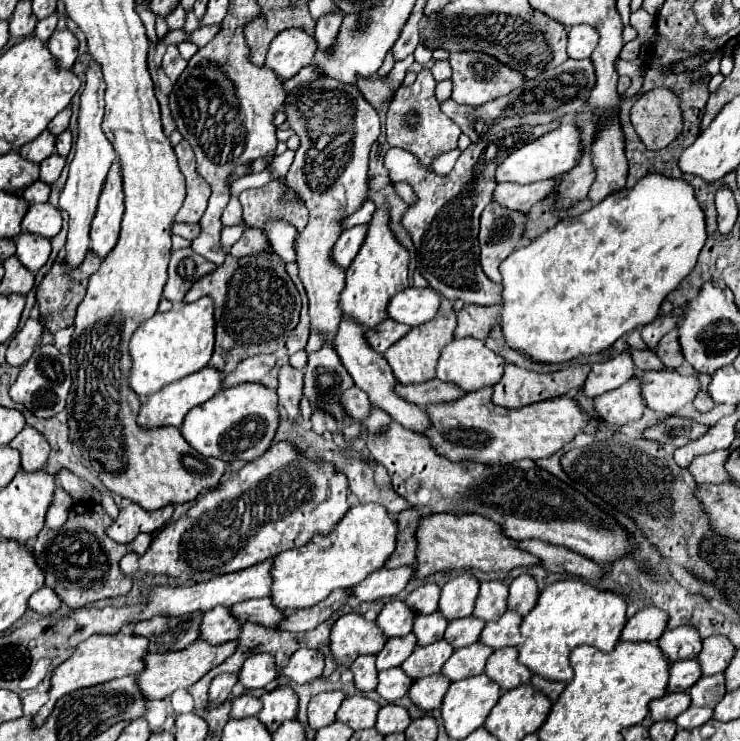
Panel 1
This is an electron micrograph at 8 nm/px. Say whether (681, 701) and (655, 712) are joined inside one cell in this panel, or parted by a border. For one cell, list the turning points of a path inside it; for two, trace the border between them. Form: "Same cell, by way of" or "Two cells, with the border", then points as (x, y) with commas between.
Same cell, by way of (667, 700)

